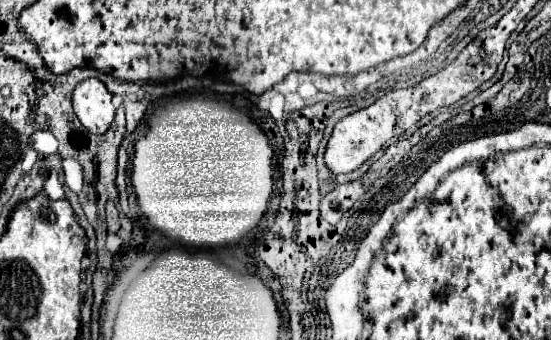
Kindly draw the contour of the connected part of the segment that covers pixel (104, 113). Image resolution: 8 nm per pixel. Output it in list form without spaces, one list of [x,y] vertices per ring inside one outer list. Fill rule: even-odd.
[[[88,78],[74,88],[72,106],[82,126],[92,134],[104,134],[114,122],[112,94],[96,78]]]

